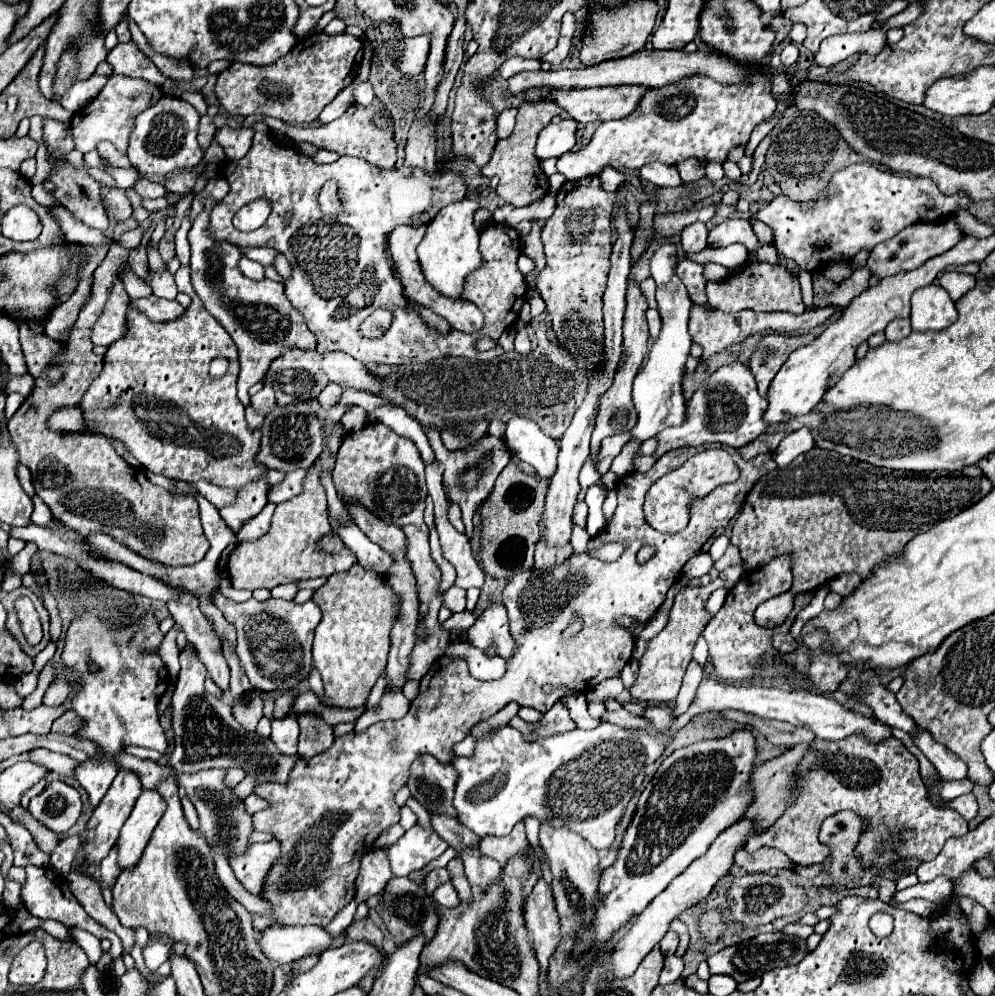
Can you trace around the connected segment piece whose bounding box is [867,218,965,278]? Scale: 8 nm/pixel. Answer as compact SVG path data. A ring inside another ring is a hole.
M949 218L943 222L933 222L933 224L921 222L921 224L901 230L895 238L891 238L887 242L877 244L877 248L873 248L873 252L869 254L867 266L871 268L873 276L879 276L879 278L887 278L887 276L893 276L893 274L899 274L905 270L913 270L913 268L919 268L925 260L939 256L939 254L947 252L949 248L953 248L963 236L965 236L965 232L959 228L955 218Z

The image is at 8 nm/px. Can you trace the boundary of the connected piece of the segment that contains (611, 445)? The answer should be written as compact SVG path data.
M621 432L621 436L609 436L609 438L605 438L603 442L601 442L601 450L599 450L599 454L597 454L597 460L593 460L595 462L595 468L597 468L597 472L603 476L607 470L609 470L609 466L611 466L611 460L621 452L621 448L625 446L625 436L629 436L629 432Z

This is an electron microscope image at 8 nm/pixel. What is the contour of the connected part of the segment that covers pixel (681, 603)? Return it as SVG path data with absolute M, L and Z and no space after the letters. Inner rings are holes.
M715 578L707 586L689 586L677 592L673 608L671 608L671 618L669 624L647 644L647 650L643 658L639 660L639 672L635 676L633 686L629 688L631 696L637 702L669 702L675 700L685 676L685 670L689 662L693 660L693 648L697 644L697 638L703 634L705 626L711 622L711 614L705 610L705 604L709 596L717 590L723 588L719 578Z

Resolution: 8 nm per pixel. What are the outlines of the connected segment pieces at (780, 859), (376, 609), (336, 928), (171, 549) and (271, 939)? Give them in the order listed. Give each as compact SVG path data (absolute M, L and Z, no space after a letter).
M761 848L753 854L741 850L734 857L734 863L747 872L763 872L763 870L773 870L773 868L795 868L795 864L779 850L775 848Z
M353 564L349 572L329 576L327 584L315 592L313 600L323 610L313 640L313 666L321 672L325 690L321 704L349 710L361 708L381 668L387 666L389 632L395 622L393 610L397 608L397 596L387 586L385 578Z
M355 900L351 902L351 904L347 904L343 910L341 910L341 914L337 914L327 926L325 926L325 930L329 932L329 934L341 934L351 922L353 922L353 914L355 914L355 910L357 910L357 904L355 904Z
M113 242L107 258L95 270L93 296L71 328L69 338L65 340L63 354L56 357L55 362L65 366L63 382L51 386L45 376L47 369L41 372L41 376L35 378L33 392L9 420L9 436L13 440L13 446L17 448L19 462L25 464L33 474L37 496L43 498L57 520L75 528L83 538L89 532L105 532L147 560L155 558L155 562L169 566L197 564L207 554L209 542L201 528L195 498L171 496L161 486L155 486L141 468L133 468L125 460L121 460L115 454L111 442L105 440L105 436L49 428L49 416L55 410L77 406L89 384L99 376L103 368L103 356L93 354L89 332L101 316L105 300L109 298L109 284L113 284L119 266L125 264L127 258L129 250Z
M313 926L265 928L257 940L261 952L277 964L289 964L303 956L319 954L319 950L331 942L333 938L323 928Z

